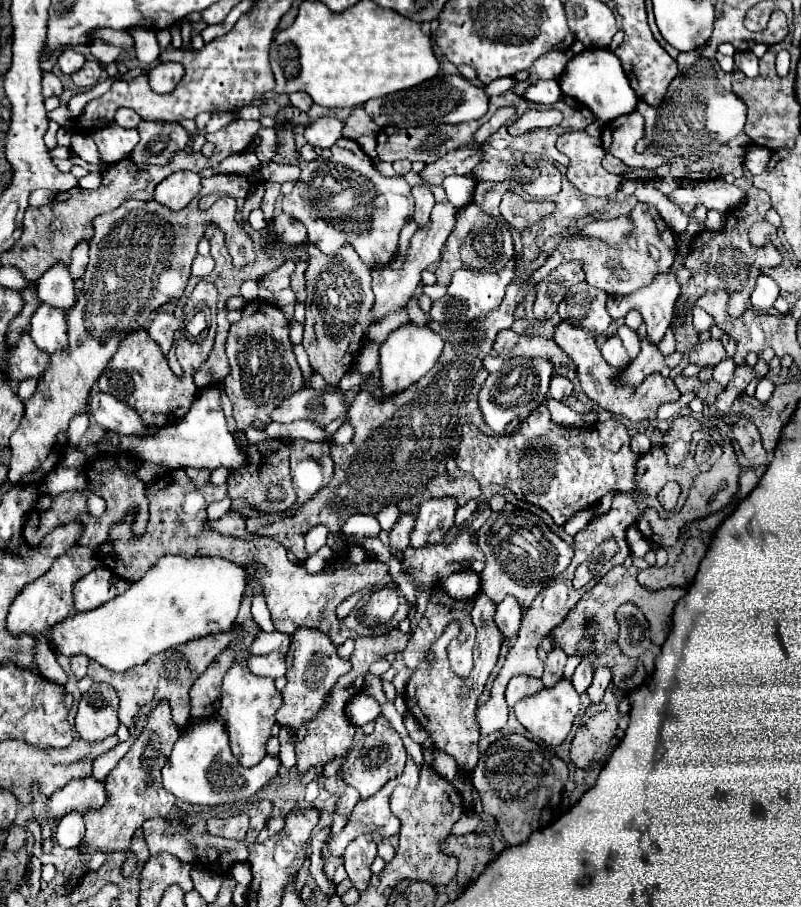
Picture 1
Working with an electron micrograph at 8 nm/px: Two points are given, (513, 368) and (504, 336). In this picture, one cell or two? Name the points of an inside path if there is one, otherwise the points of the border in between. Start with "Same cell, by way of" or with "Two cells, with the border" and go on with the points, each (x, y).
Two cells, with the border (504, 358), (514, 358), (517, 356), (522, 356), (526, 358), (548, 357), (552, 359), (554, 367)

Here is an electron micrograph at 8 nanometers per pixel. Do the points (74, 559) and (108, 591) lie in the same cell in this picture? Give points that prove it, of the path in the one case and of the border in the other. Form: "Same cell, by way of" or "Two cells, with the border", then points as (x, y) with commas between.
Two cells, with the border (74, 611), (74, 585), (81, 578), (83, 578), (83, 576), (86, 576), (87, 574), (89, 574), (89, 572), (92, 572), (99, 564)

